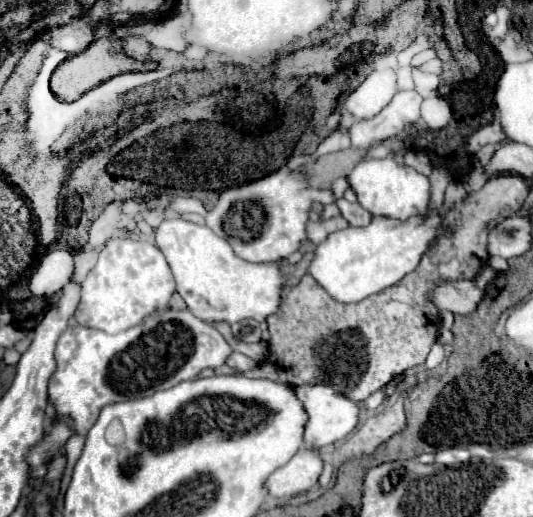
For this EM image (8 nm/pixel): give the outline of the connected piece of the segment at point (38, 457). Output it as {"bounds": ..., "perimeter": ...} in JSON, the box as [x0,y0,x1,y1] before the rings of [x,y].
{"bounds":[27,419,73,485],"perimeter":[[[63,419],[61,423],[53,425],[53,431],[35,447],[31,449],[31,453],[27,455],[27,463],[29,463],[29,473],[37,479],[37,485],[41,485],[45,473],[47,473],[47,463],[63,451],[65,441],[73,435],[73,431],[67,425],[67,419]]]}

